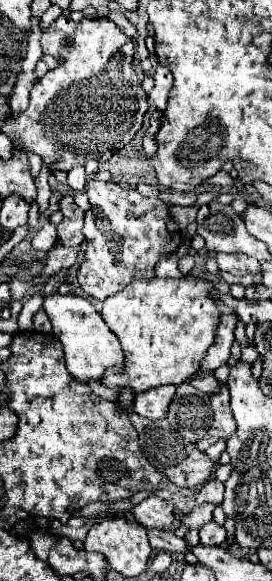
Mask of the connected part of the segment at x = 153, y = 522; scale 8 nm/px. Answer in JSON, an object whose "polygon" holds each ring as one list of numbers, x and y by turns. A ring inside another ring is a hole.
{"polygon":[[157,495,147,497,145,501,137,503,131,509,133,517,145,525,145,527,157,527,157,529,171,529,173,521,175,521,175,513,173,513,173,501,165,501,159,499]]}

